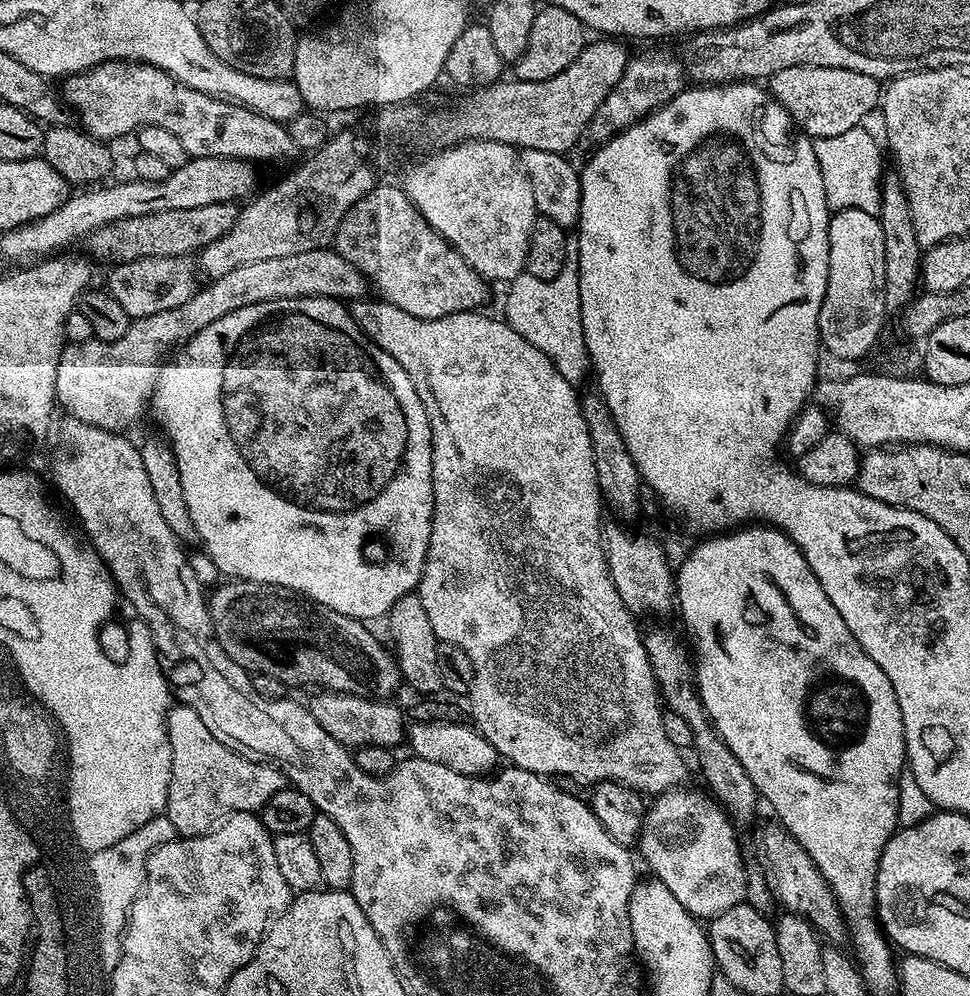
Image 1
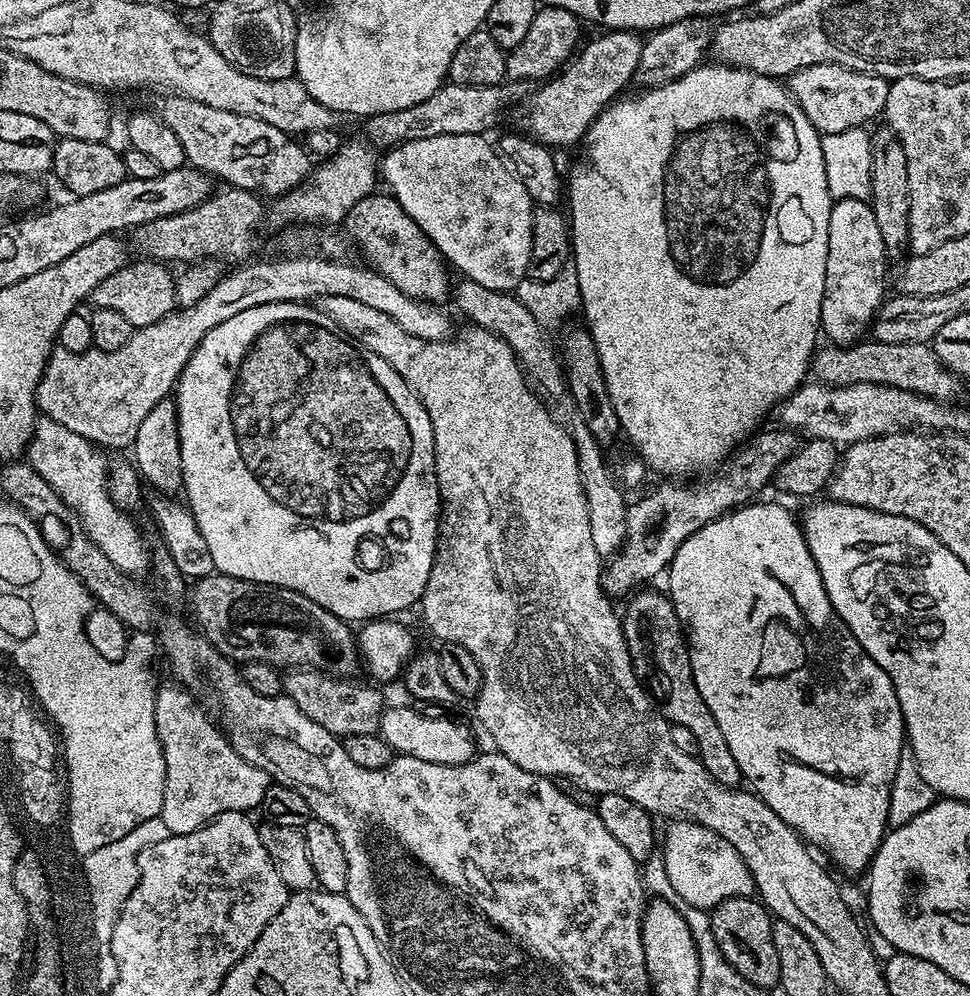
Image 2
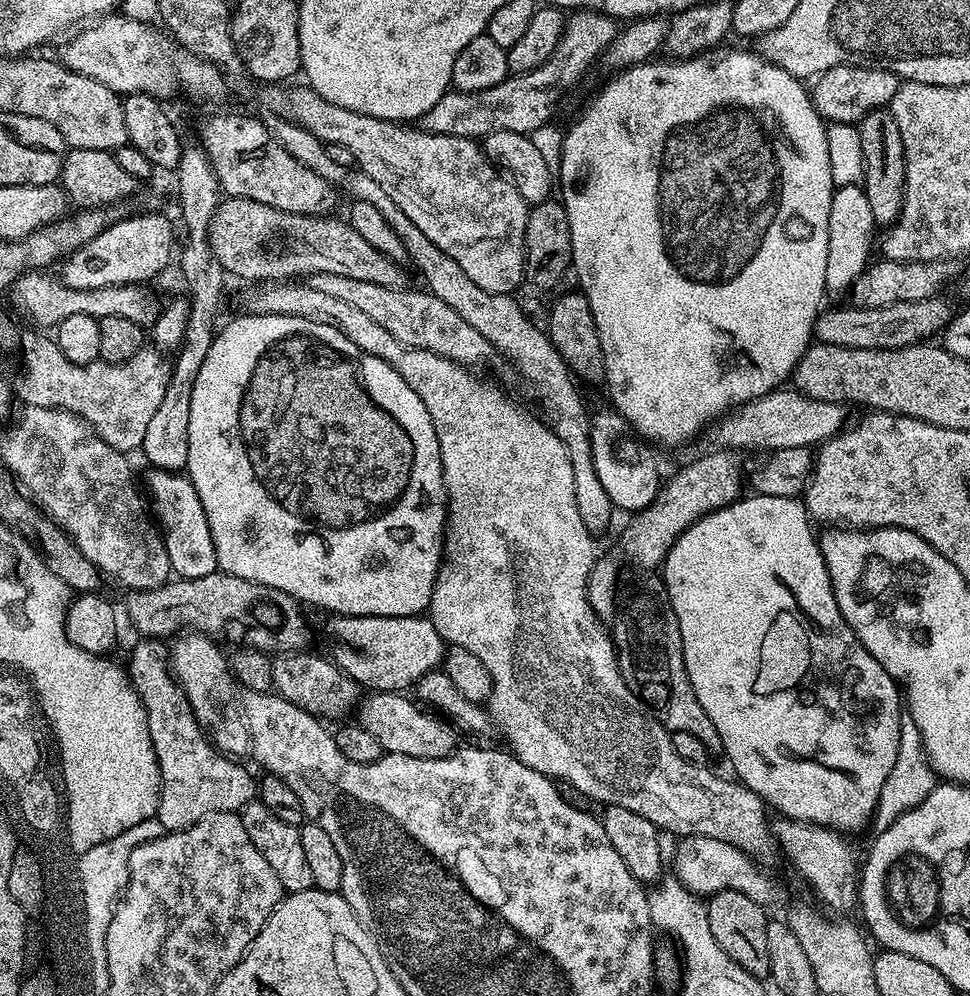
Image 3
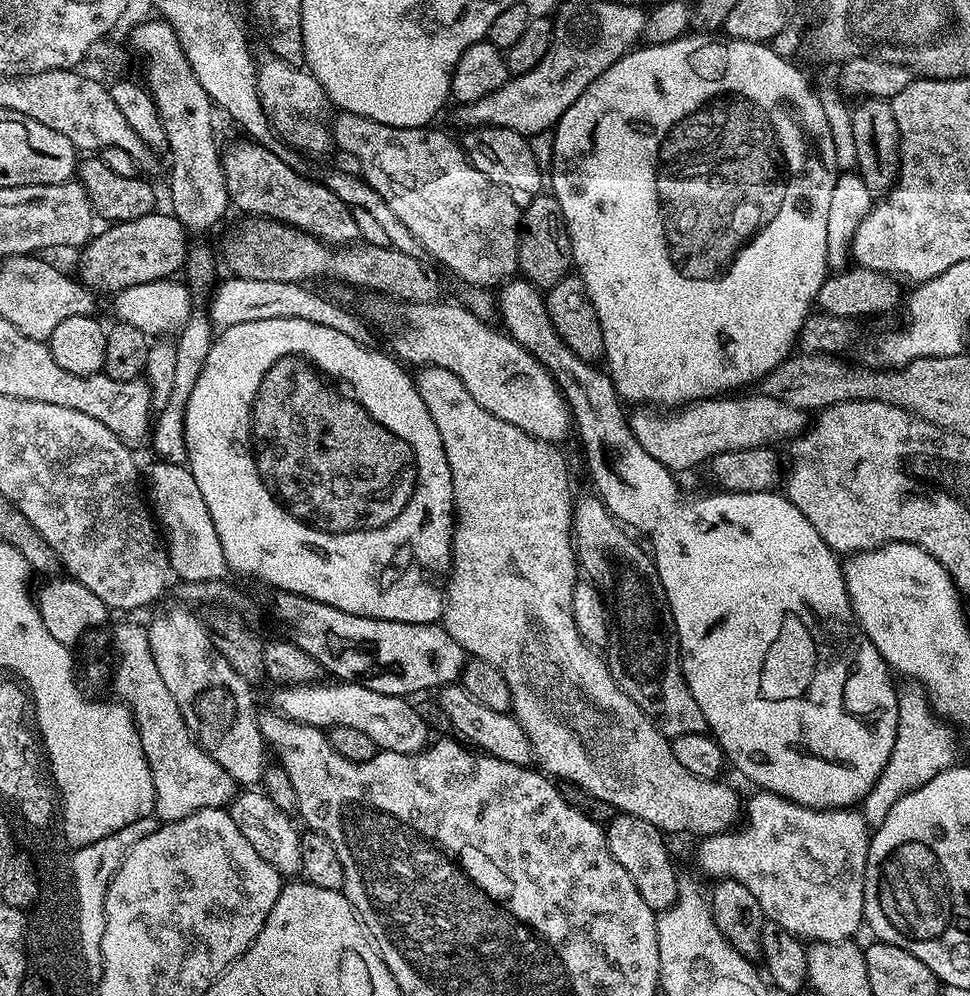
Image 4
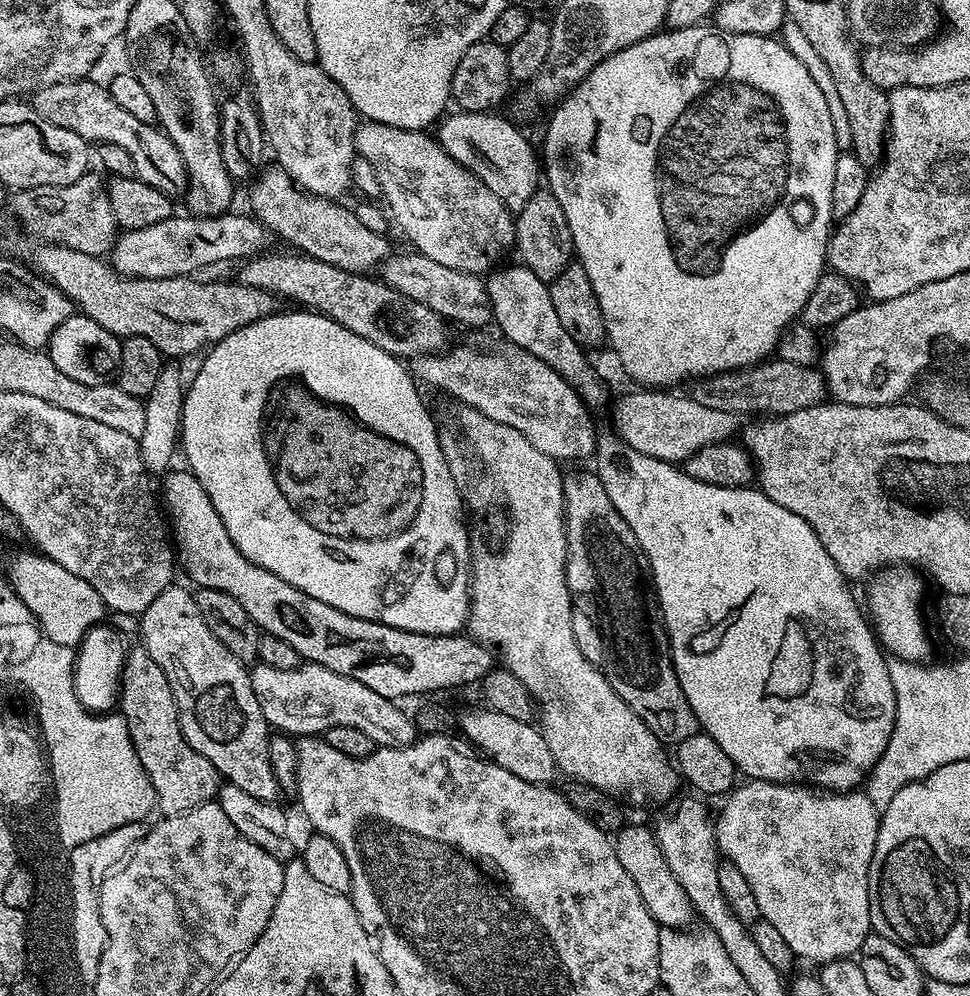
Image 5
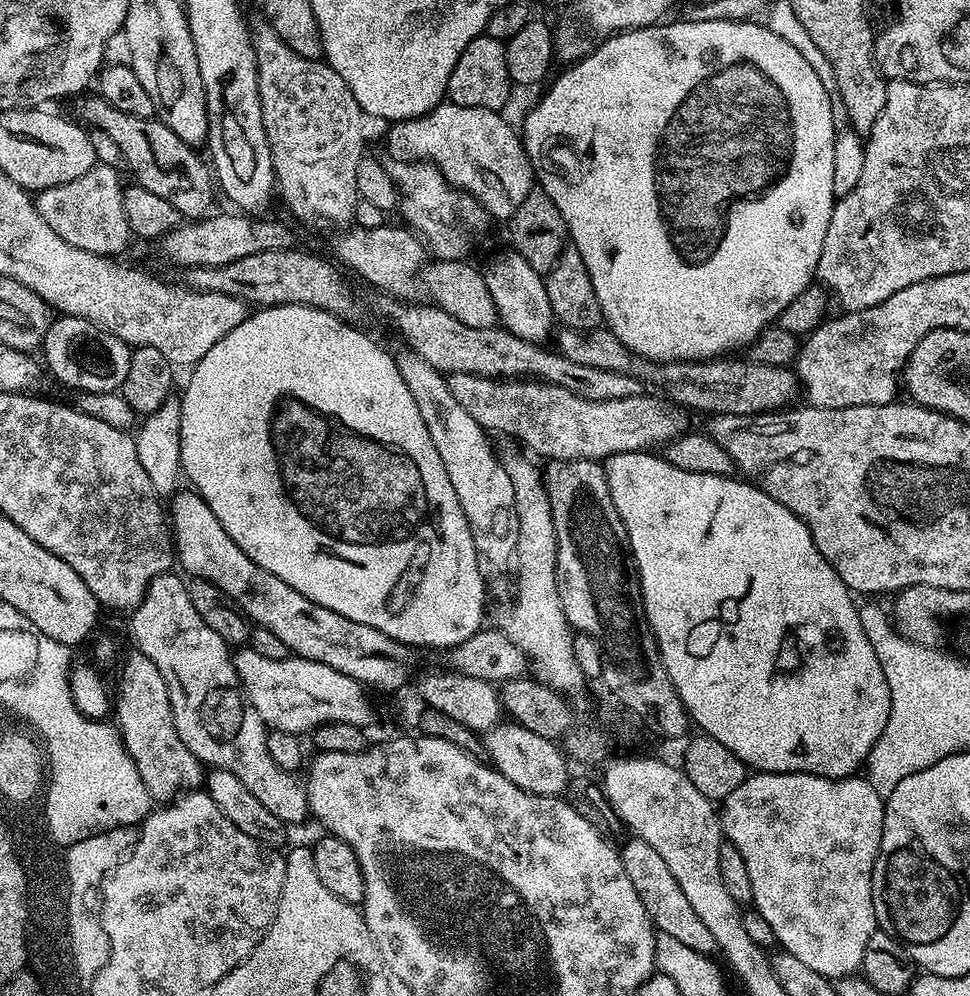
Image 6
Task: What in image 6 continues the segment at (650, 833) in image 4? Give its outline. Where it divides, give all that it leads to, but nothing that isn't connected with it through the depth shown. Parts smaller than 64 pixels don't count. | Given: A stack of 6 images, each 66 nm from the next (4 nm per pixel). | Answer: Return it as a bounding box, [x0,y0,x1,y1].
[619,838,717,954]

